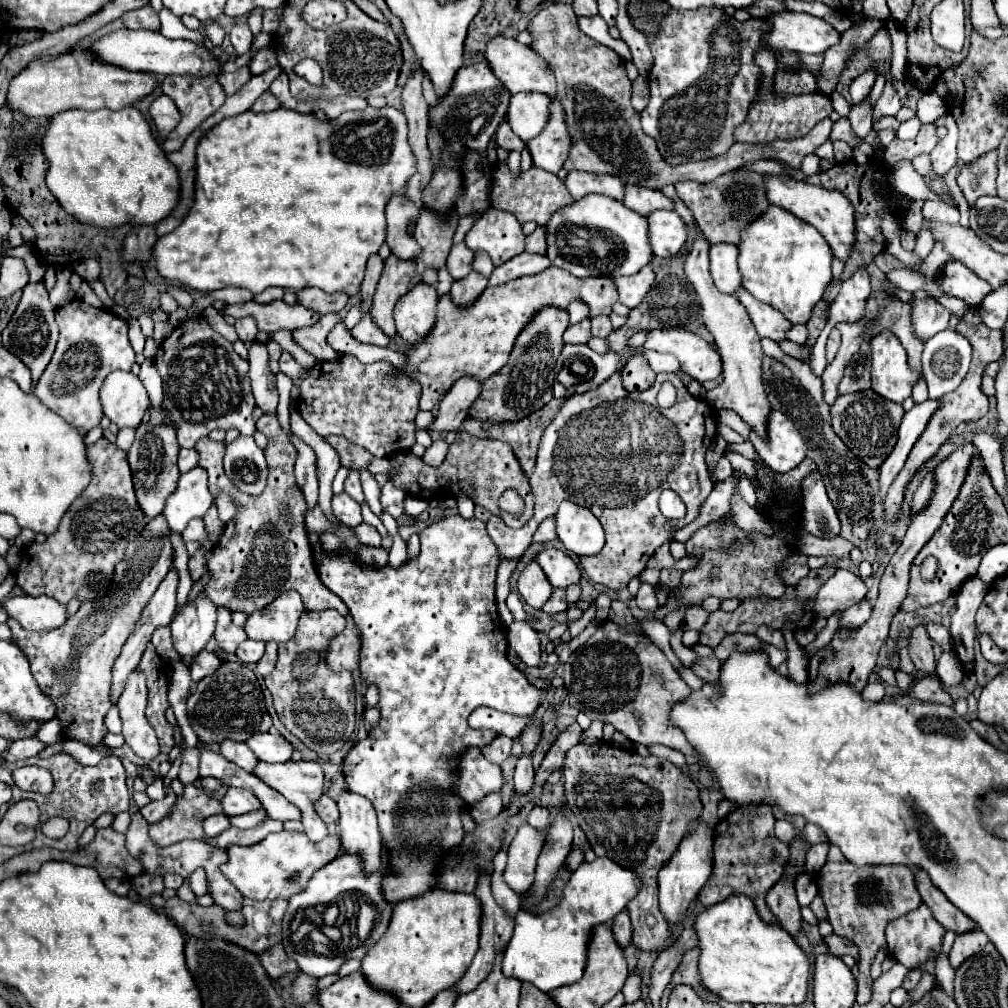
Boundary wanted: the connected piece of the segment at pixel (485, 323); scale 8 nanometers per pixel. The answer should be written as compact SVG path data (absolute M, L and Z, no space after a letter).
M551 265L537 275L519 277L497 287L489 285L479 295L479 301L475 301L471 307L459 307L451 301L449 293L443 295L437 305L437 323L431 335L427 335L423 343L411 347L407 353L409 365L405 371L417 373L417 381L423 385L421 409L431 411L435 403L439 403L439 397L443 397L461 377L475 377L479 381L485 381L487 377L497 373L507 363L519 331L527 327L529 319L533 319L541 311L541 307L567 309L573 299L587 303L589 317L609 315L613 303L617 301L615 283L607 277L579 279Z

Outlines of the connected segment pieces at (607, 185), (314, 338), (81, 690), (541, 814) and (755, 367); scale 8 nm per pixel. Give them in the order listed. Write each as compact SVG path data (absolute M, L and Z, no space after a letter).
M569 171L565 185L575 199L583 199L589 193L601 193L623 201L623 183L611 175L585 173L585 171Z
M329 313L329 315L323 315L319 319L319 323L315 327L303 327L303 329L295 329L291 335L293 339L303 347L307 349L309 353L313 353L319 361L339 361L339 353L333 351L329 345L327 345L327 333L335 327L335 323L339 321L339 313Z
M163 515L151 519L139 533L141 541L129 543L125 557L115 565L113 595L85 601L79 611L57 631L29 633L19 625L11 627L11 637L27 655L39 689L55 703L55 717L61 723L63 737L81 741L89 747L103 743L103 737L107 735L103 719L111 709L111 667L139 621L143 607L173 565L173 545L169 535L171 529L167 527L167 519L163 519Z
M535 807L531 813L529 813L529 825L535 827L535 829L545 829L551 825L549 821L549 811L545 807Z
M699 239L699 241L693 241L691 251L685 255L685 273L699 295L705 327L715 337L717 351L723 359L723 383L717 385L711 393L707 393L705 399L715 409L717 407L733 409L745 423L749 423L753 427L753 431L761 439L767 439L767 415L771 415L771 405L767 401L767 393L763 387L761 339L759 339L745 307L735 297L723 295L715 287L711 273L709 273L709 247L711 245L705 239Z

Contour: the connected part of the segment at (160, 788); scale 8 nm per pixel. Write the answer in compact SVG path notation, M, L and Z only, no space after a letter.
M162 778L154 780L152 784L147 786L146 794L152 801L163 799L165 797L165 793Z

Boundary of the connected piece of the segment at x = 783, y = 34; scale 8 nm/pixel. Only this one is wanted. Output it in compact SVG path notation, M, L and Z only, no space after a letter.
M777 13L769 17L773 31L767 33L771 47L783 47L797 53L825 53L837 45L841 33L827 21L809 13Z

